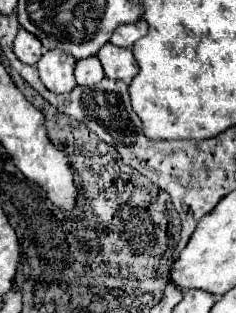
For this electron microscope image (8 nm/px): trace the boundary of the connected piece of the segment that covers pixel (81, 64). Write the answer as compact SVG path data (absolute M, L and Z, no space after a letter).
M90 56L76 62L76 82L80 86L94 86L104 78L104 68L98 56Z

